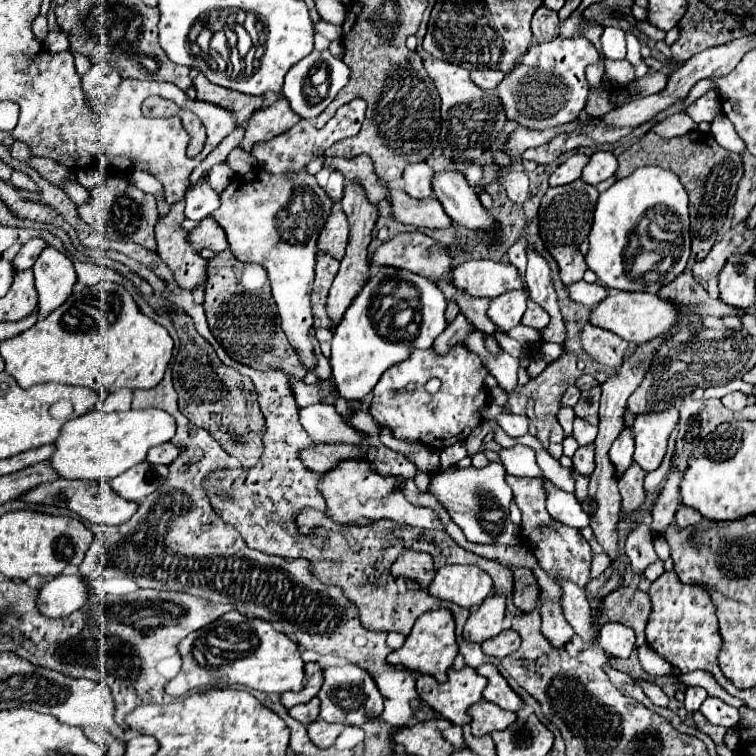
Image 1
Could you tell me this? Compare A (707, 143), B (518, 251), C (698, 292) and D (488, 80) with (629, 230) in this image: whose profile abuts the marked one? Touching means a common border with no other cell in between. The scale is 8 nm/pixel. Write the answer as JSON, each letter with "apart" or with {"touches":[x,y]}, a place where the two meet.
{"A":{"touches":[684,189]},"B":"apart","C":{"touches":[674,278]},"D":"apart"}

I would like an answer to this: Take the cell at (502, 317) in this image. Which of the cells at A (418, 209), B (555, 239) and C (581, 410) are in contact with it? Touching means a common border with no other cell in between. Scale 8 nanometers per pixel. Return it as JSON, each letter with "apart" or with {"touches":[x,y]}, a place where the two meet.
{"A":"apart","B":"apart","C":"apart"}

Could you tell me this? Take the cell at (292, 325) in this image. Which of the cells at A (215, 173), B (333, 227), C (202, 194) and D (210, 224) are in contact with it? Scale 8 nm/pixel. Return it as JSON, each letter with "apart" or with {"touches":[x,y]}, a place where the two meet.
{"A":{"touches":[227,185]},"B":{"touches":[322,228]},"C":{"touches":[219,205]},"D":{"touches":[222,229]}}

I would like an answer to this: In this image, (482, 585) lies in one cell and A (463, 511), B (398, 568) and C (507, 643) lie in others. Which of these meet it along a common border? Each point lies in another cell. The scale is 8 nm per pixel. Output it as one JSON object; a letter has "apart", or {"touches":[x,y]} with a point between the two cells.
{"A":"apart","B":{"touches":[432,579]},"C":"apart"}

